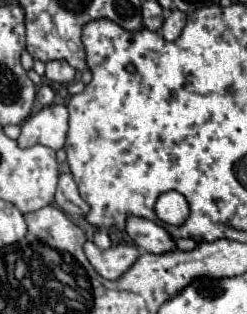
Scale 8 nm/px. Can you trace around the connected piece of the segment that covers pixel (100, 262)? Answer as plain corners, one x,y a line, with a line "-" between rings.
86,241
84,253
92,267
104,277
104,279
118,279
122,277
134,261
140,257
140,251
136,245
114,245
110,249
98,249
92,241

